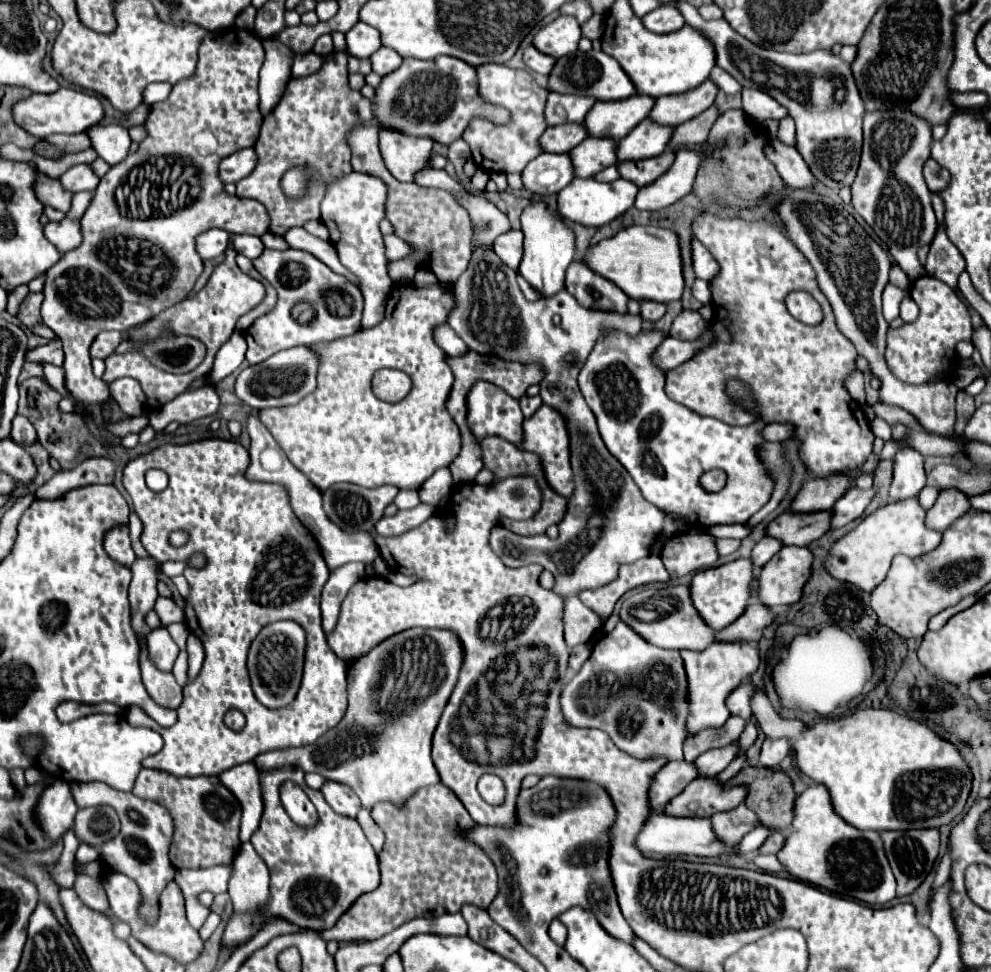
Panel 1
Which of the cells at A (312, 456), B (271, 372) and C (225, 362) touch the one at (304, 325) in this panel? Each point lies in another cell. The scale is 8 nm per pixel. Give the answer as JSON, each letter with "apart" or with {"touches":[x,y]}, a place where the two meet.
{"A":{"touches":[337,338]},"B":{"touches":[279,351]},"C":{"touches":[246,346]}}

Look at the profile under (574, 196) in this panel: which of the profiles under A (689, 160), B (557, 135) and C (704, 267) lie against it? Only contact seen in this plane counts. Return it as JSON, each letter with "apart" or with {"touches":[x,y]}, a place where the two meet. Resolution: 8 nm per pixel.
{"A":{"touches":[635,197]},"B":"apart","C":"apart"}

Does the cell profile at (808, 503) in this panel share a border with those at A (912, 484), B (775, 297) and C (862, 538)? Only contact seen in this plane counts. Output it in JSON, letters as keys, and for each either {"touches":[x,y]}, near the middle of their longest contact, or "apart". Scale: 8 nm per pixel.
{"A":"apart","B":{"touches":[829,475]},"C":"apart"}

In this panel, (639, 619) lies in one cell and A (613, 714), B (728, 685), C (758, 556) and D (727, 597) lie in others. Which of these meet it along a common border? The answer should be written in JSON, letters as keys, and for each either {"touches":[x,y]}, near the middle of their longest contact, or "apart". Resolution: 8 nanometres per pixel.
{"A":{"touches":[646,638]},"B":{"touches":[697,650]},"C":"apart","D":{"touches":[697,610]}}

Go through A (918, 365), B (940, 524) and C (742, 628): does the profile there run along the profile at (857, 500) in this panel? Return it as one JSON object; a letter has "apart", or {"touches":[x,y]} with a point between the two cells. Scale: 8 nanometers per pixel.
{"A":"apart","B":"apart","C":"apart"}

